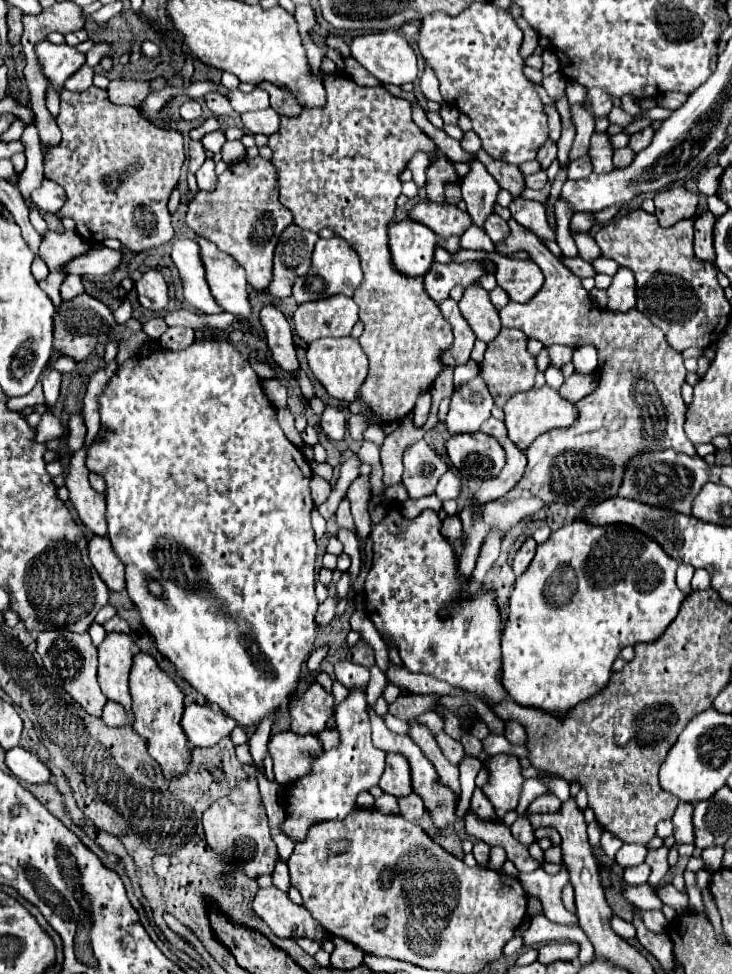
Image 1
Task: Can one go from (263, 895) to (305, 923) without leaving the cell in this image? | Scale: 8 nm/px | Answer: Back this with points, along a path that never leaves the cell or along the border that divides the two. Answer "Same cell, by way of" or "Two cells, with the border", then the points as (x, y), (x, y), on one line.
Same cell, by way of (308, 919)

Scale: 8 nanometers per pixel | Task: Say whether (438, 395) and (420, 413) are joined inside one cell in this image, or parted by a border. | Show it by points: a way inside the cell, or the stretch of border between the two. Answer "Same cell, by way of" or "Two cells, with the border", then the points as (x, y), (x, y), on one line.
Two cells, with the border (423, 427), (427, 421), (431, 408), (431, 393), (429, 391)

